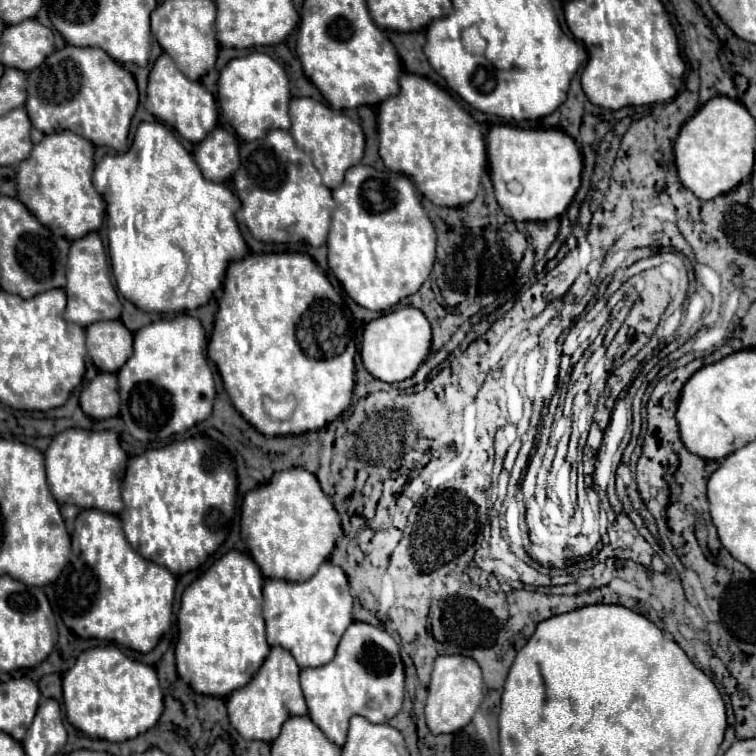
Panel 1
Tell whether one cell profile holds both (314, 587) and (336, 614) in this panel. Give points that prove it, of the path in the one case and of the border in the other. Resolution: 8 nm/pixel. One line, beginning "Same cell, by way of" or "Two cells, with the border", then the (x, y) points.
Same cell, by way of (331, 596)

